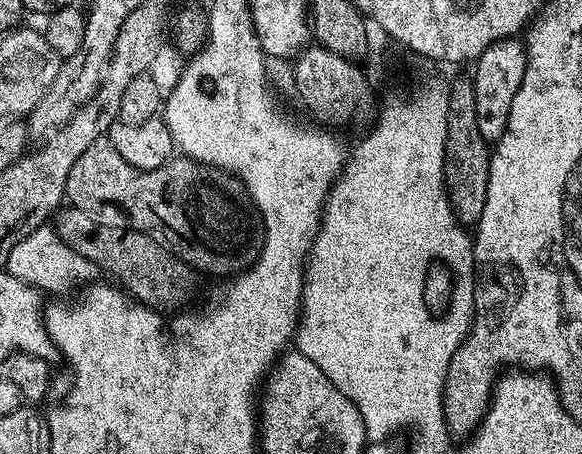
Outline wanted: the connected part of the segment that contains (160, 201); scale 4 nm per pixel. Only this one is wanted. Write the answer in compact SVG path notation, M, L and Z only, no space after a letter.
M109 137L97 138L88 144L88 148L84 148L80 160L72 164L72 172L68 172L65 201L73 209L91 212L98 212L101 206L119 206L126 213L125 221L129 225L152 236L156 244L167 246L198 272L222 274L218 276L240 274L258 261L258 255L262 253L264 234L245 186L233 174L196 162L193 158L178 156L155 170L141 170L132 168L132 164L116 152Z

